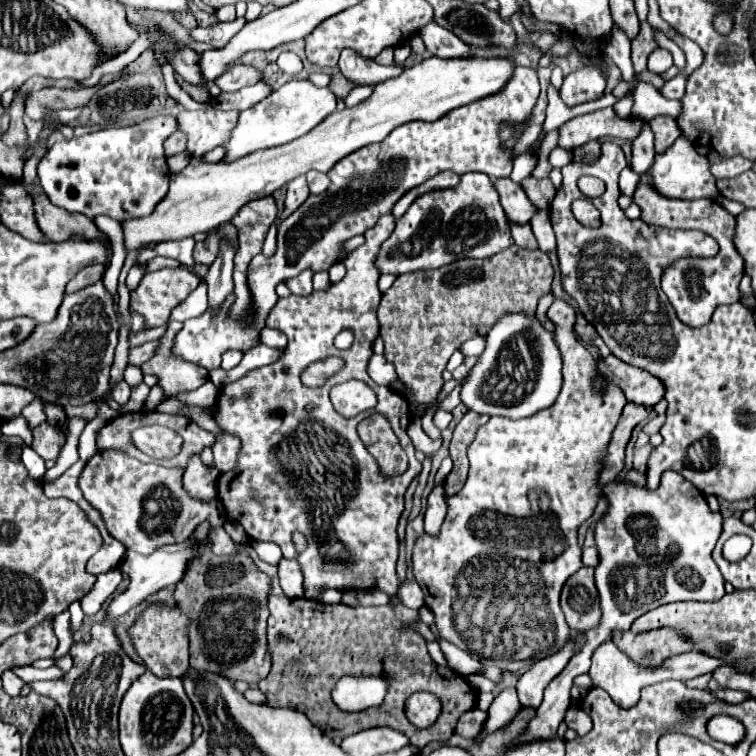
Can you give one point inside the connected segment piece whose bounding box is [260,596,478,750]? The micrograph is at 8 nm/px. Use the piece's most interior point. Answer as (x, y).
(313, 644)

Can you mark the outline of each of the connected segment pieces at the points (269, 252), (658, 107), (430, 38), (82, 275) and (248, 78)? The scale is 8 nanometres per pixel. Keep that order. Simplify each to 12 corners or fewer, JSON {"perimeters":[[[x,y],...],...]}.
{"perimeters":[[[276,224],[268,230],[262,246],[264,256],[276,252]],[[638,82],[632,114],[646,122],[660,114],[680,116],[680,102]],[[436,22],[420,28],[438,58],[466,58],[468,46]],[[90,264],[68,282],[66,292],[102,280],[104,266]],[[234,66],[214,80],[222,92],[236,92],[256,84],[260,72]]]}

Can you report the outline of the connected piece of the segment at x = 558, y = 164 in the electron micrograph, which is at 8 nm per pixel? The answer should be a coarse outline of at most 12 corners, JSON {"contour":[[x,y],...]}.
{"contour":[[554,148],[550,154],[552,168],[572,162],[572,152]]}

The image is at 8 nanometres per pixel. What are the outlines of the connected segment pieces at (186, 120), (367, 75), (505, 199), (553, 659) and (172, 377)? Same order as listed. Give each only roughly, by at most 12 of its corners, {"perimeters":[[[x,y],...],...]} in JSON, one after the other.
{"perimeters":[[[180,112],[188,154],[224,146],[238,112]],[[352,50],[338,66],[356,86],[374,86],[402,72],[398,64],[380,66]],[[510,178],[496,190],[510,220],[528,224],[536,206]],[[572,644],[536,662],[516,684],[524,708],[540,706],[544,688],[572,658]],[[182,322],[160,338],[144,374],[156,374],[166,396],[190,392],[208,380],[208,370],[172,354]]]}

